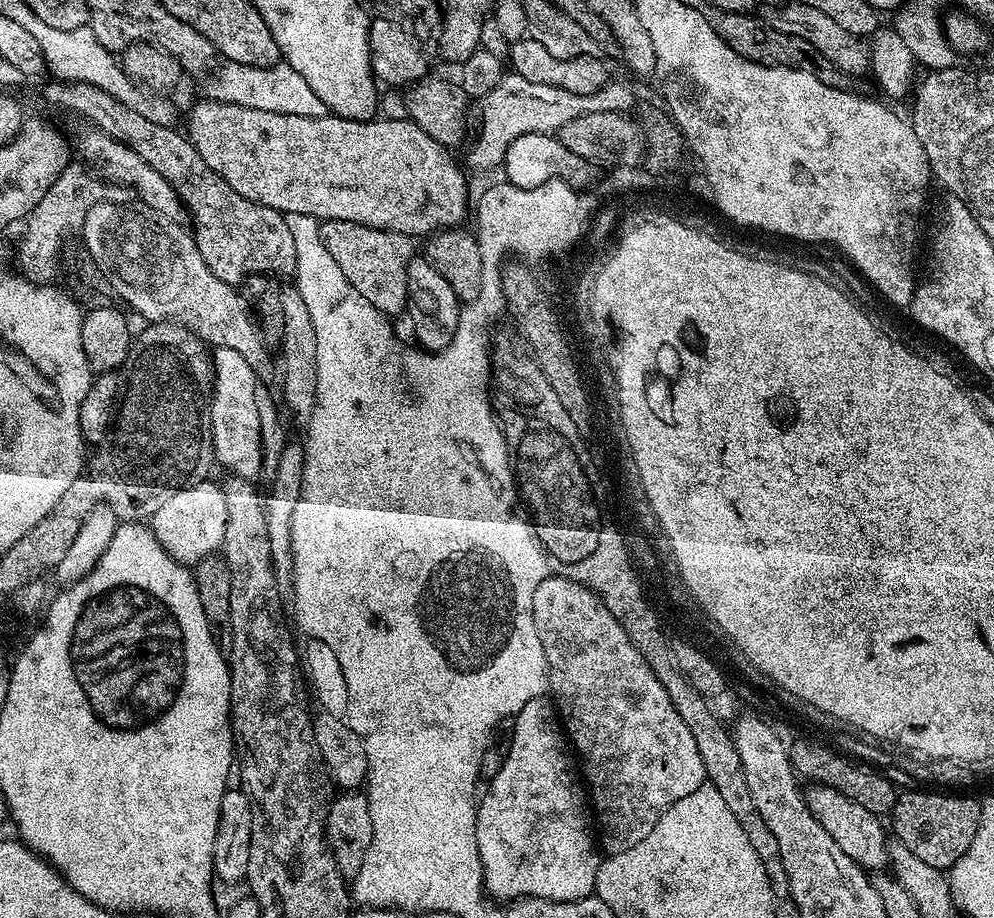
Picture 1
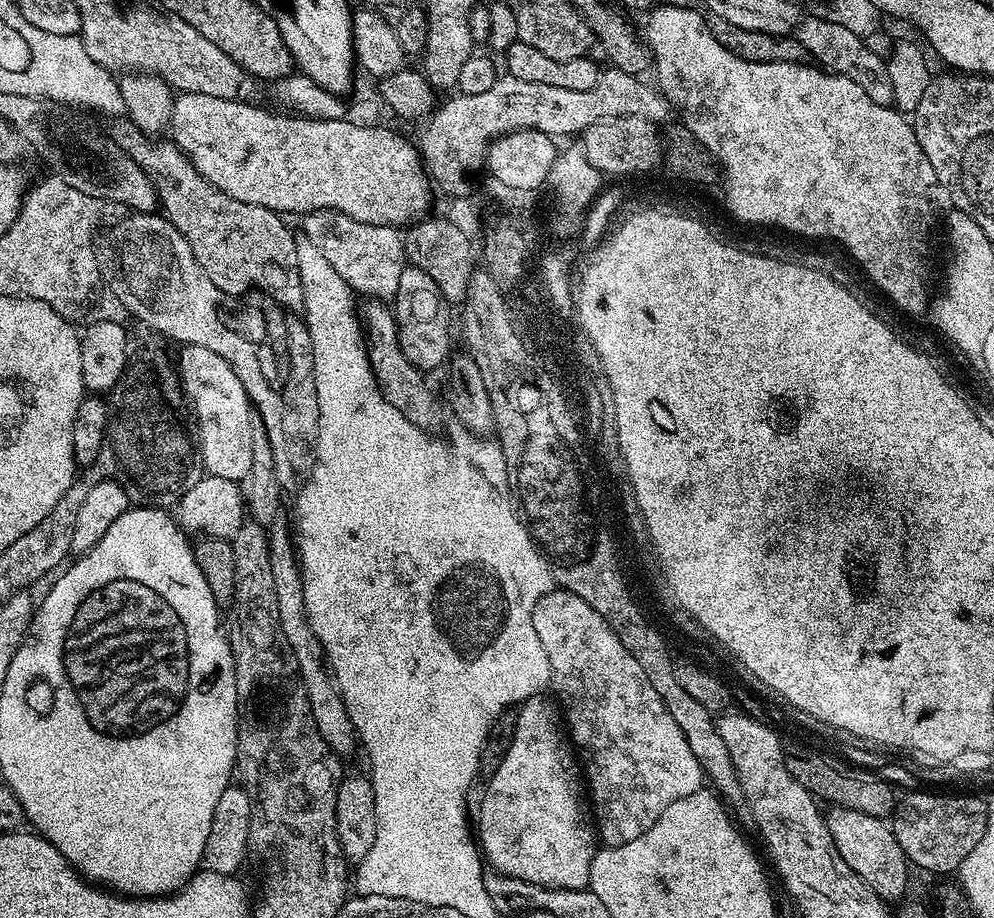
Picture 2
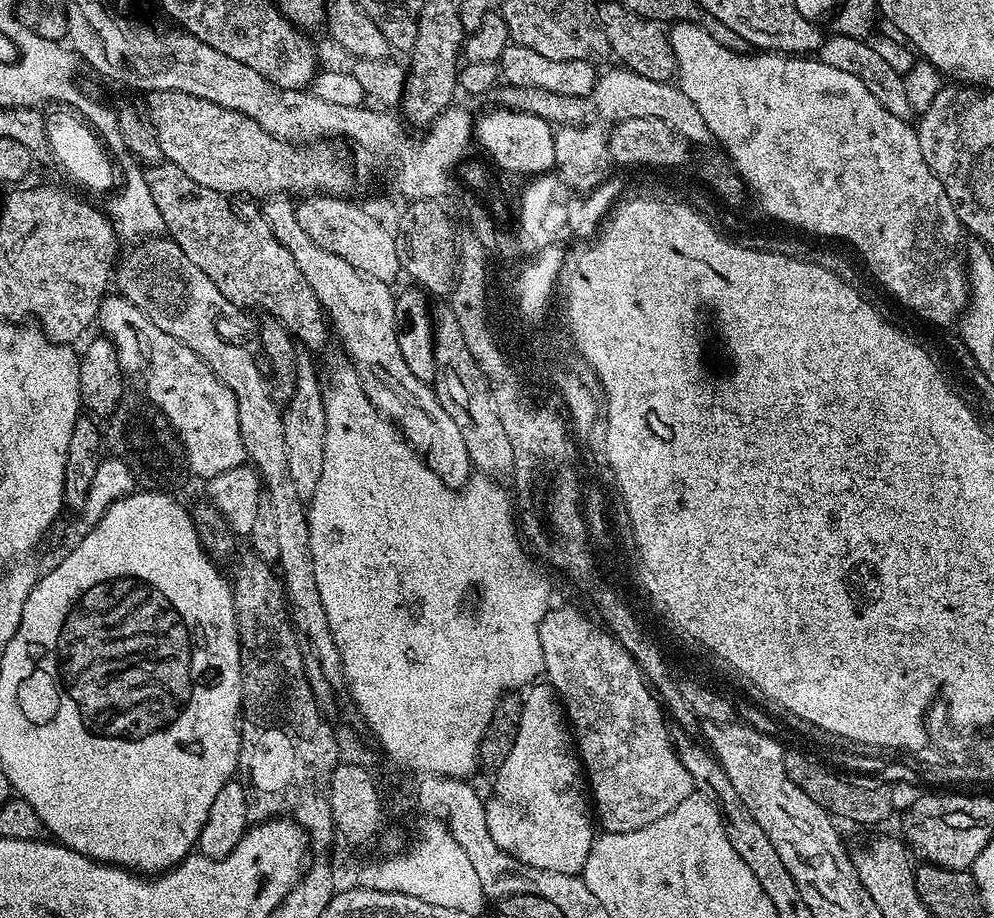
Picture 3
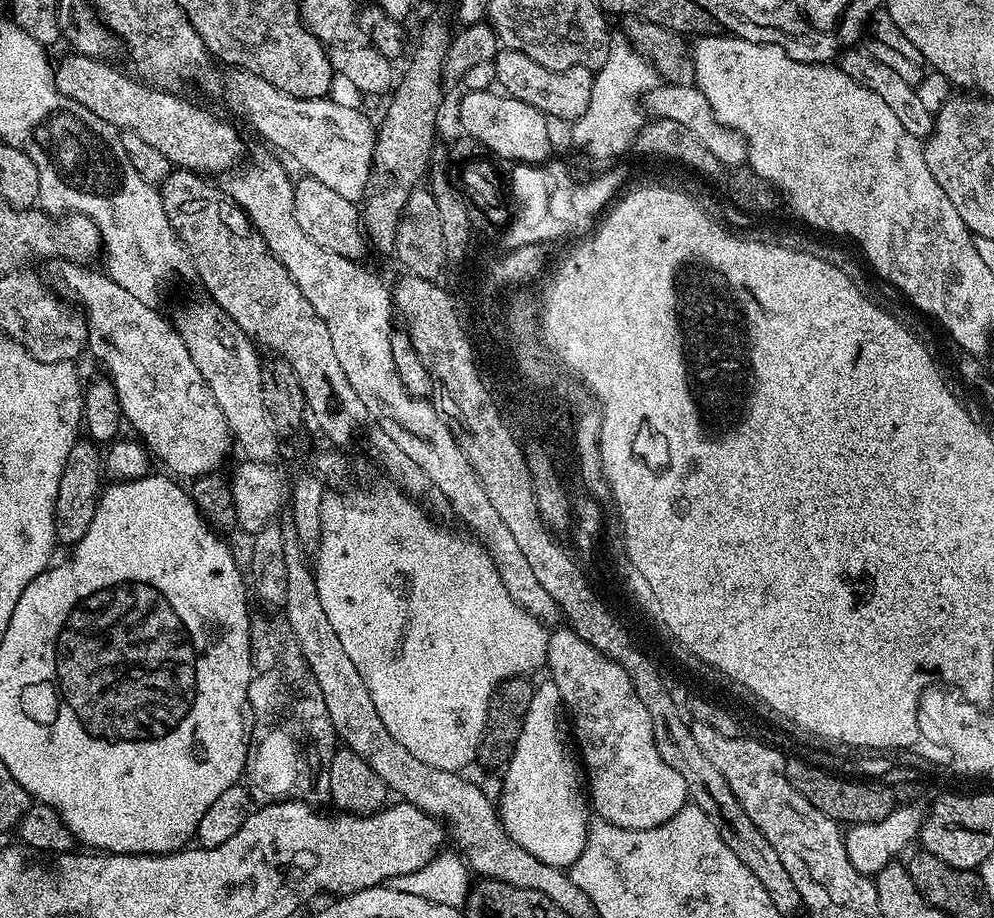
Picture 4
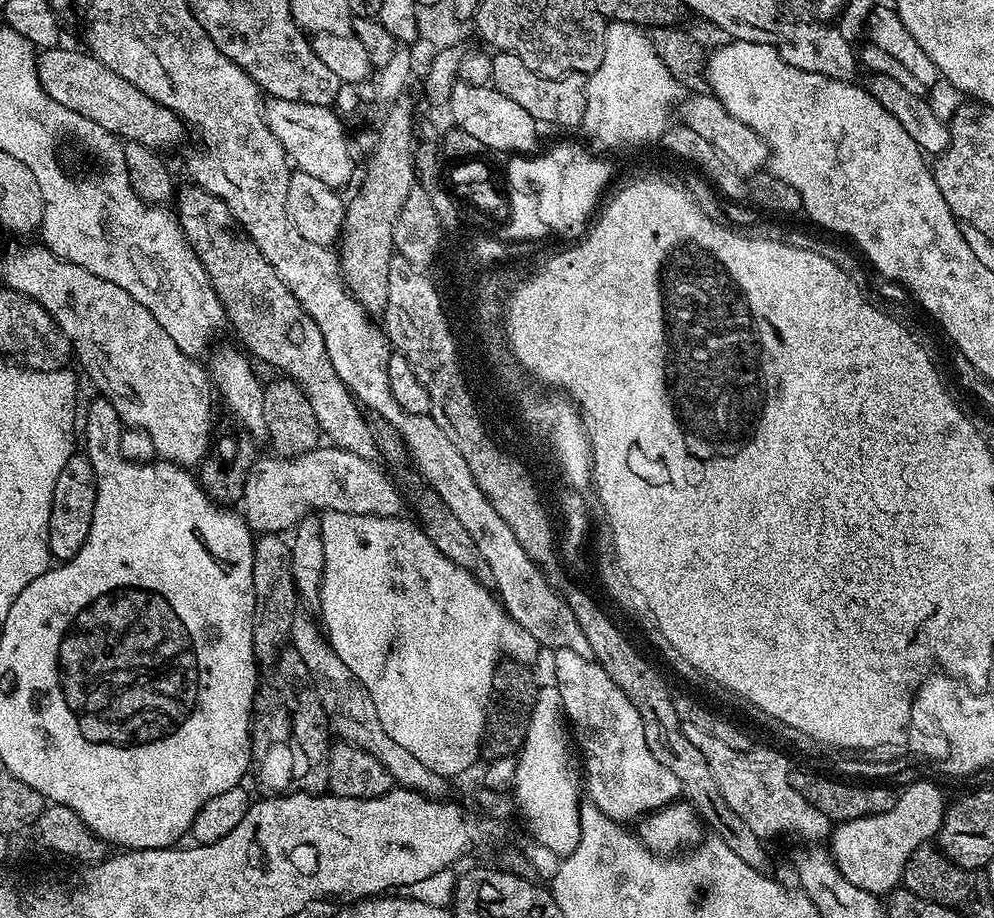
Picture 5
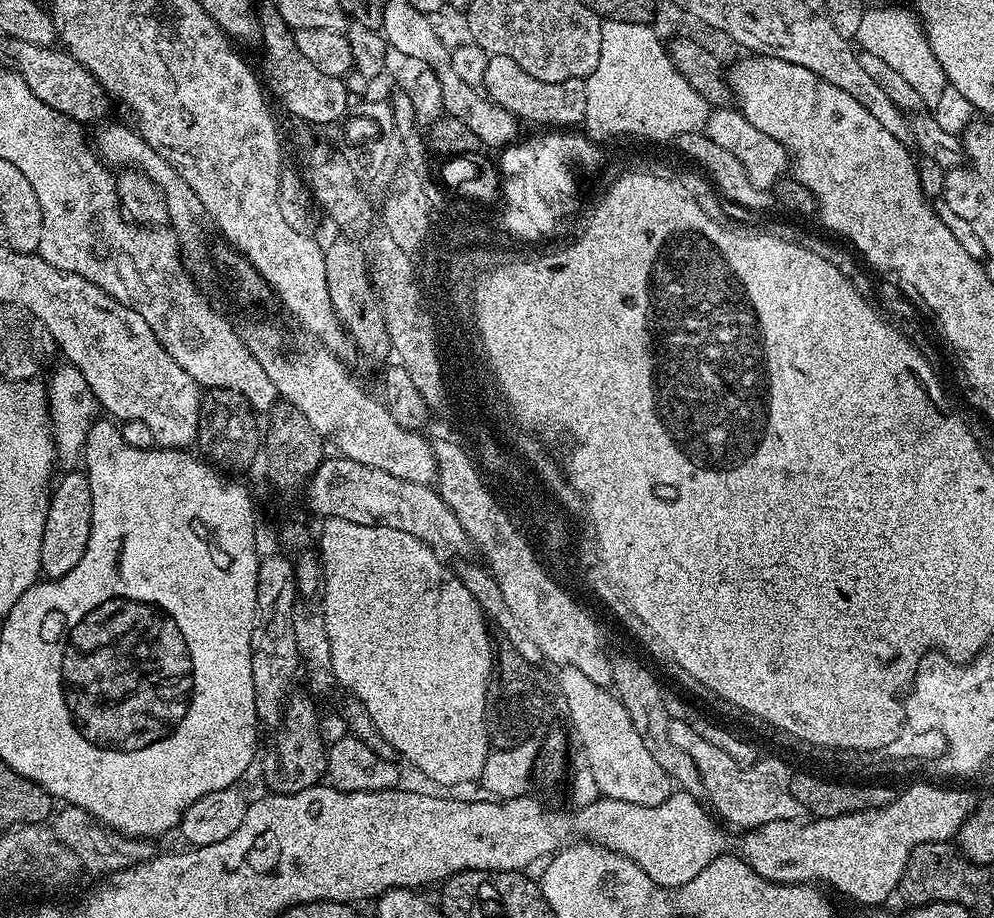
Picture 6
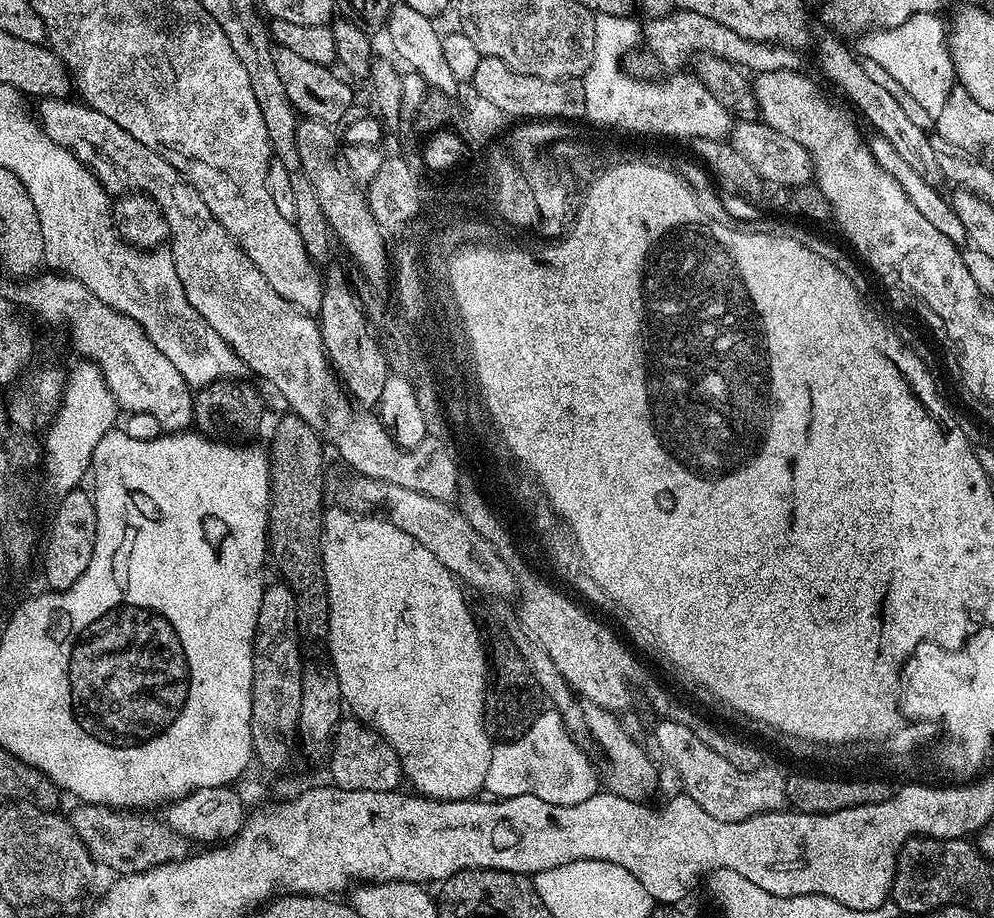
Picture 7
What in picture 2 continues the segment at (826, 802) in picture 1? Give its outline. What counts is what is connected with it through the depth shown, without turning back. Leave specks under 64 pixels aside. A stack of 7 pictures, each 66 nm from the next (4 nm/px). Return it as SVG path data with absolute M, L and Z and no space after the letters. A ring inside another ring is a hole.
M832 806L827 809L824 821L830 830L830 838L834 838L834 846L838 846L838 854L842 854L842 862L846 862L846 866L850 866L850 870L854 870L854 874L858 874L858 878L862 878L862 882L874 890L874 894L878 894L885 902L900 902L905 899L910 865L902 846L898 846L898 838L893 834L892 825L887 819Z

